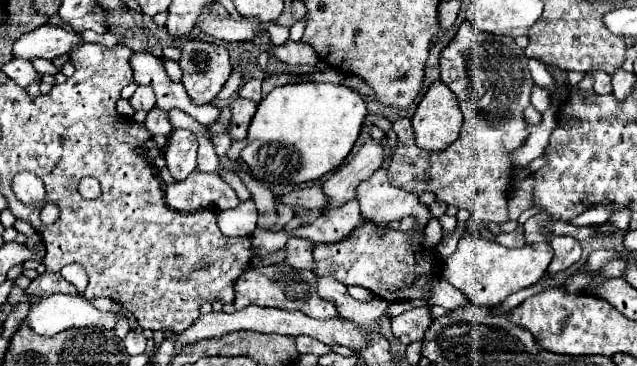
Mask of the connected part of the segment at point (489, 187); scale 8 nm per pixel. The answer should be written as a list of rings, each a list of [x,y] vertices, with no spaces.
[[[464,20],[454,40],[448,44],[448,48],[442,52],[442,58],[440,58],[440,80],[456,94],[460,108],[464,112],[464,124],[462,124],[460,138],[444,152],[426,154],[414,142],[410,120],[408,118],[396,120],[394,132],[398,134],[398,144],[396,144],[396,156],[388,166],[388,182],[412,194],[432,192],[436,200],[442,204],[466,208],[472,216],[476,216],[484,224],[486,230],[490,224],[506,222],[508,220],[508,192],[512,192],[510,176],[516,168],[512,154],[520,146],[524,146],[528,138],[524,110],[530,104],[532,86],[534,86],[530,72],[524,68],[524,58],[526,58],[524,50],[518,48],[510,36],[492,36],[492,34],[480,32],[468,20]]]

